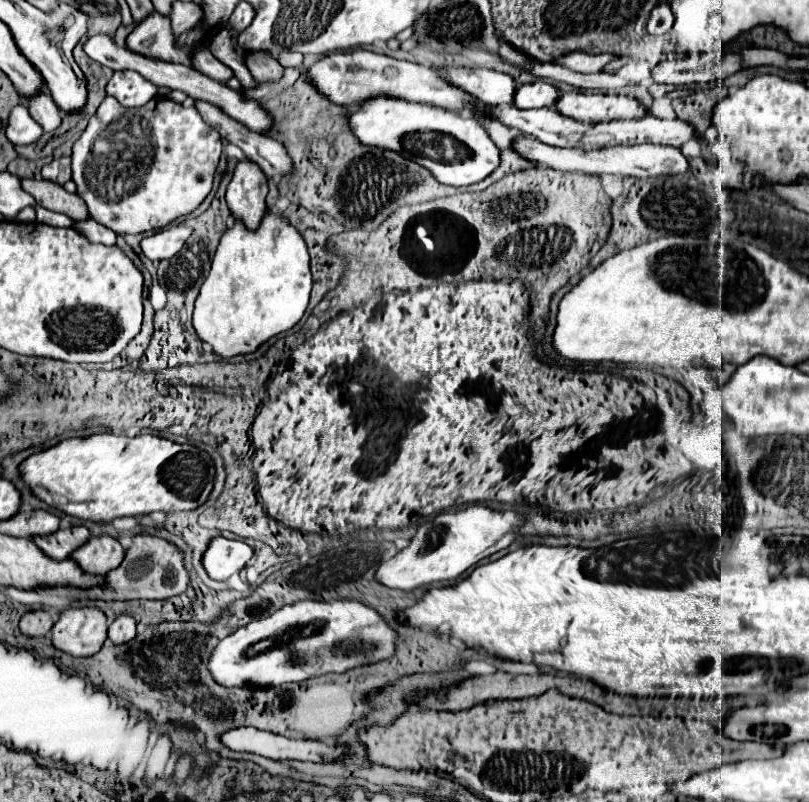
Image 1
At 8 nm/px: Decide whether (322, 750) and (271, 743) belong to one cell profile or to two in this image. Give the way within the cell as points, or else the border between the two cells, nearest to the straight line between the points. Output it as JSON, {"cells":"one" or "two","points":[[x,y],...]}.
{"cells":"one","points":[[321,749]]}

